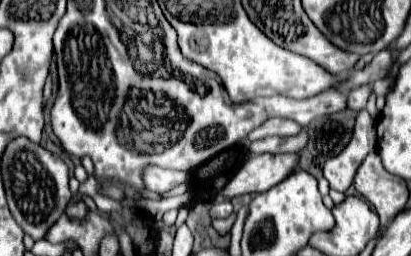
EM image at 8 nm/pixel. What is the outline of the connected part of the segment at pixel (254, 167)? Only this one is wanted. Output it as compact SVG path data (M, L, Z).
M260 154L248 158L238 172L222 188L224 198L234 198L242 194L260 194L270 190L274 184L282 182L298 166L296 154Z

